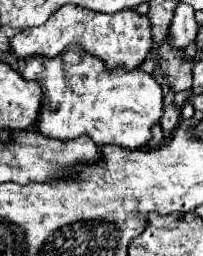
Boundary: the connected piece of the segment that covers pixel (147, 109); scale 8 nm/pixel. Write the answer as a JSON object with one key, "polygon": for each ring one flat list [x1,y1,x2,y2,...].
{"polygon":[[78,45,68,46,65,54,62,52,54,58,30,56,24,62,26,62,24,76,28,80,36,80,42,84,44,104,42,104,42,112,40,112,36,130,48,138,54,136,58,140,72,140,72,138,86,134,98,146,114,144,120,148,136,150,152,138,152,126,158,124,164,114,160,84,154,80,154,76,142,72,140,68,134,68,134,72,126,72,124,68,114,68,114,72,106,72,106,66,96,56,86,54]]}

